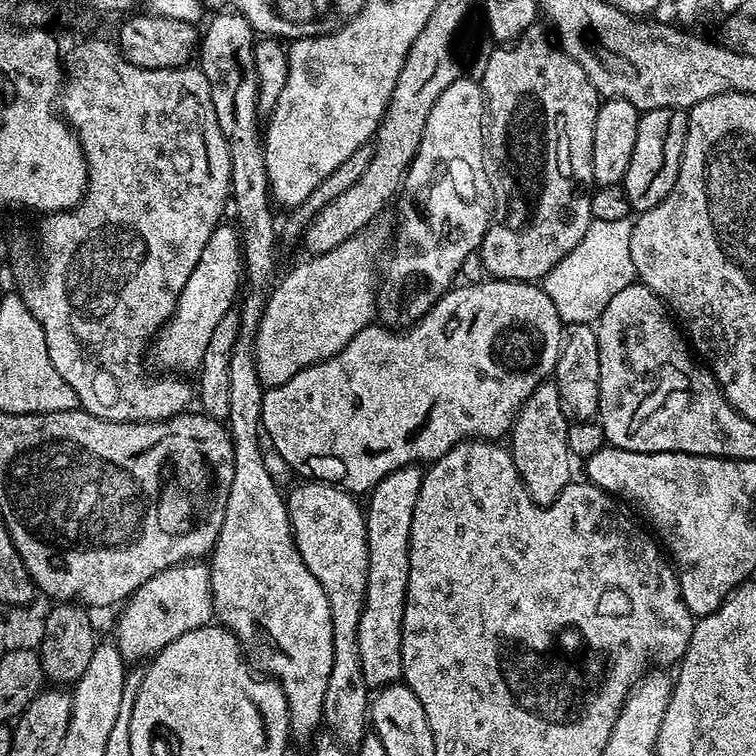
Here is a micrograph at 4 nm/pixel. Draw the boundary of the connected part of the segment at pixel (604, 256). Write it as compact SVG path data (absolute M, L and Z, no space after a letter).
M631 219L592 220L578 246L544 276L543 290L554 302L563 322L595 323L611 298L635 281L633 258L630 257L632 226Z

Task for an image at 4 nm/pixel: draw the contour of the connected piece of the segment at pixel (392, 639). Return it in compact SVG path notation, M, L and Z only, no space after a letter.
M407 464L379 480L367 497L368 504L366 500L368 585L364 609L358 618L358 658L362 662L362 678L372 690L395 684L404 675L402 614L406 586L410 582L410 522L414 522L414 506L418 502L418 490L422 490L424 474L423 467Z

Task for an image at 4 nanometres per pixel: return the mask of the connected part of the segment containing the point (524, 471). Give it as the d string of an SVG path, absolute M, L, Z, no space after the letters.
M554 382L540 384L530 398L526 398L520 407L520 413L512 424L510 433L510 451L512 461L518 470L520 480L528 496L536 504L549 505L566 490L566 486L573 483L572 463L574 457L568 441L569 417L566 407L559 396L559 388Z

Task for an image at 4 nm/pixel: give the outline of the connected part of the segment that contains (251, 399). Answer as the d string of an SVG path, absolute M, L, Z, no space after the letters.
M231 10L223 11L209 22L208 29L203 29L198 45L198 67L210 86L210 98L214 102L214 114L218 118L218 126L228 140L228 153L232 167L230 200L233 205L236 203L236 216L240 219L238 228L242 233L242 264L244 267L242 276L246 287L238 300L240 329L234 342L234 350L230 354L230 410L226 427L232 436L234 478L224 497L220 531L216 534L216 545L212 548L208 564L212 587L212 611L215 619L235 634L247 659L254 665L255 671L275 680L282 686L288 703L288 730L291 739L311 741L321 731L324 723L326 682L330 682L330 666L334 666L332 615L330 614L330 602L326 598L326 590L322 590L322 582L318 582L318 578L314 578L314 574L306 570L306 562L302 562L302 554L298 554L298 546L294 542L292 527L288 521L285 493L266 471L264 452L262 447L260 448L260 440L262 444L260 419L266 388L261 384L256 369L256 331L262 322L262 314L266 310L268 293L278 276L278 271L276 272L278 224L272 221L272 212L268 209L270 189L264 165L262 124L261 121L260 124L256 121L258 119L256 110L258 86L256 85L254 44L258 36L242 14Z

